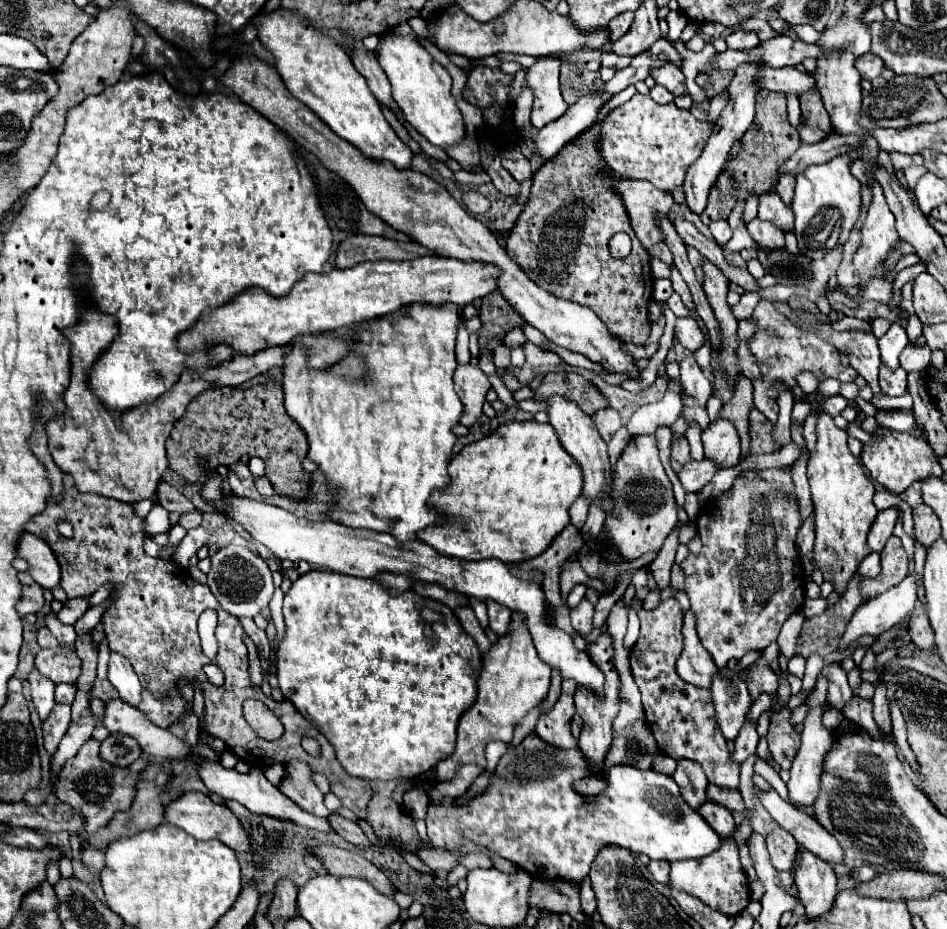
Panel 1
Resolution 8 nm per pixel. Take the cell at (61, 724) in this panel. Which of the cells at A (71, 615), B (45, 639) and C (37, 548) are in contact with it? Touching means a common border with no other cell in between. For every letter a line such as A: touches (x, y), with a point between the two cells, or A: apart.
A: apart
B: apart
C: apart

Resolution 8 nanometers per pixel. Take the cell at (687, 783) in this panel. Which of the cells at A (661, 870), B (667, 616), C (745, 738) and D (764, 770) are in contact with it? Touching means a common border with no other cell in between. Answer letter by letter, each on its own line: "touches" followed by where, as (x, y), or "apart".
A: apart
B: touches (698, 764)
C: apart
D: apart

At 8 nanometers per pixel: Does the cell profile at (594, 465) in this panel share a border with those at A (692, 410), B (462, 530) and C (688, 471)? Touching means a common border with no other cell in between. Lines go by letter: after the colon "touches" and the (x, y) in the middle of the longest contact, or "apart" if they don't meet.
A: apart
B: touches (569, 454)
C: apart

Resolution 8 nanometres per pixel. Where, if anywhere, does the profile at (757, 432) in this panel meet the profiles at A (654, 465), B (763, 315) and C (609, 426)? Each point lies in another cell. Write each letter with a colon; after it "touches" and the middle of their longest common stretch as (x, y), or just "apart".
A: apart
B: touches (764, 415)
C: apart

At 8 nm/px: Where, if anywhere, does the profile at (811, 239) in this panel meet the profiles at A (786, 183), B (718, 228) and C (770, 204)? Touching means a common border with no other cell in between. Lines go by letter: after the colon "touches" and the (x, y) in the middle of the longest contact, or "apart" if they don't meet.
A: touches (793, 190)
B: apart
C: touches (794, 217)

